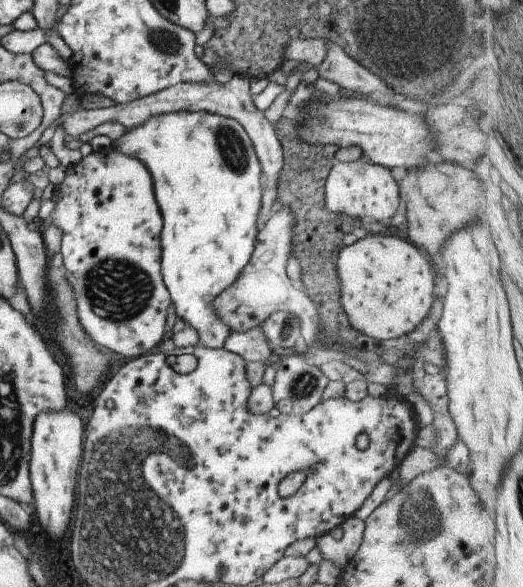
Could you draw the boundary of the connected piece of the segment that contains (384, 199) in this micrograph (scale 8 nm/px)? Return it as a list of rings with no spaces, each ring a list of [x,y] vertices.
[[[361,157],[355,162],[338,161],[330,170],[325,181],[326,207],[334,214],[345,213],[358,216],[360,219],[370,216],[378,221],[392,219],[400,206],[401,193],[399,184],[392,178],[391,170],[384,166],[373,164]]]

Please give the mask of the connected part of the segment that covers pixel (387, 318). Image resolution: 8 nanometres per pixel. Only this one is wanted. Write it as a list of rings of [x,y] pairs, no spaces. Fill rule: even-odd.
[[[370,234],[338,252],[341,302],[349,324],[378,341],[412,333],[429,314],[434,296],[434,264],[422,250],[398,236]]]

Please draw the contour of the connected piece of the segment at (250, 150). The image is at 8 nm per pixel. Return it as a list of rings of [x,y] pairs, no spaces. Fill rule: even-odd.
[[[176,112],[153,117],[140,127],[127,129],[127,132],[118,140],[112,142],[111,145],[118,152],[127,156],[139,159],[150,172],[153,181],[153,190],[155,192],[155,200],[159,205],[162,219],[163,230],[161,233],[161,274],[163,275],[163,282],[168,293],[170,294],[174,308],[178,317],[181,317],[184,323],[196,330],[200,336],[197,346],[206,347],[208,349],[220,349],[224,347],[225,341],[231,336],[233,332],[217,315],[217,311],[213,306],[217,297],[222,295],[242,273],[242,270],[251,262],[252,252],[256,246],[256,236],[259,234],[257,228],[258,216],[262,207],[262,198],[264,192],[263,171],[260,167],[259,159],[256,157],[251,138],[246,133],[246,130],[231,117],[222,117],[208,112]]]

